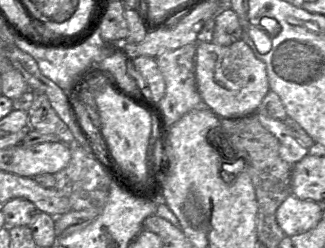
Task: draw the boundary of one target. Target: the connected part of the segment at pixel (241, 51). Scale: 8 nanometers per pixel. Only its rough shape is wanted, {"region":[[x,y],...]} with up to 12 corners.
{"region":[[243,40],[198,42],[195,82],[228,119],[256,113],[270,90]]}

